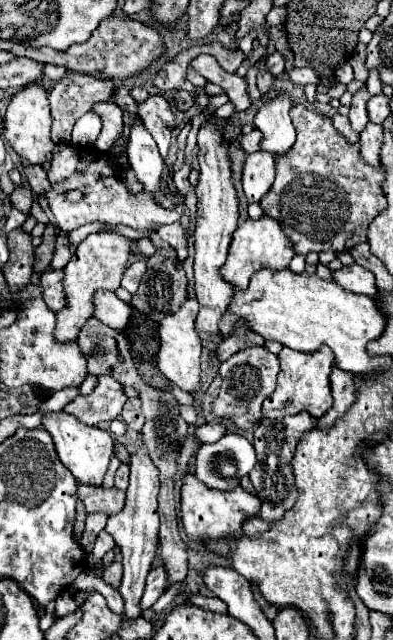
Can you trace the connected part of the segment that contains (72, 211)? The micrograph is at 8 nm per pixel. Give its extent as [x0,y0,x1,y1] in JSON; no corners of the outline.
[23,151,179,237]

